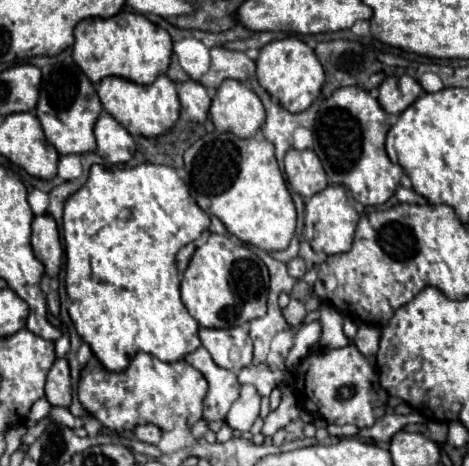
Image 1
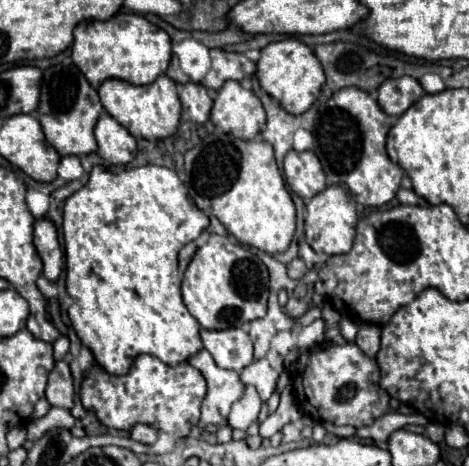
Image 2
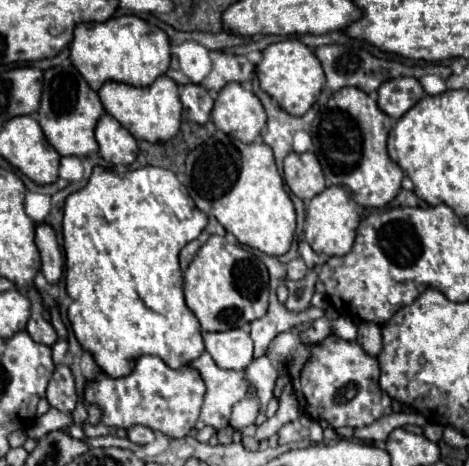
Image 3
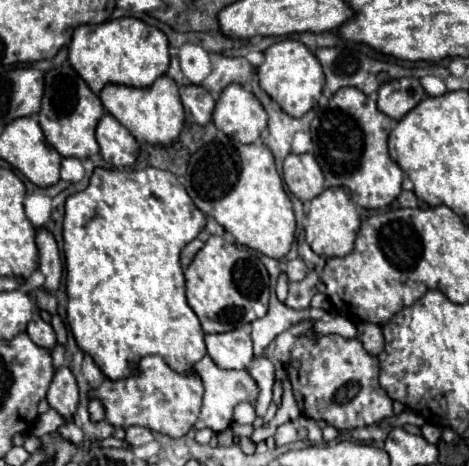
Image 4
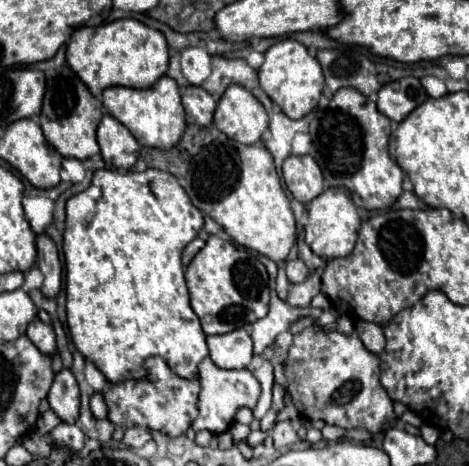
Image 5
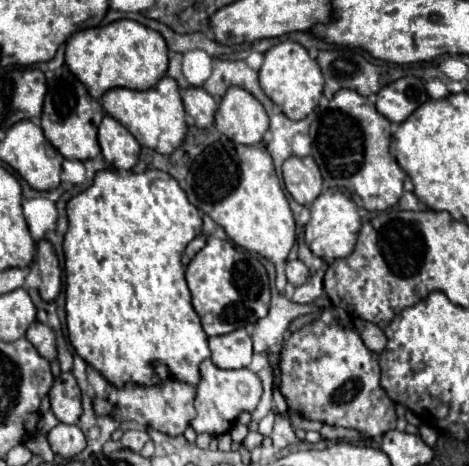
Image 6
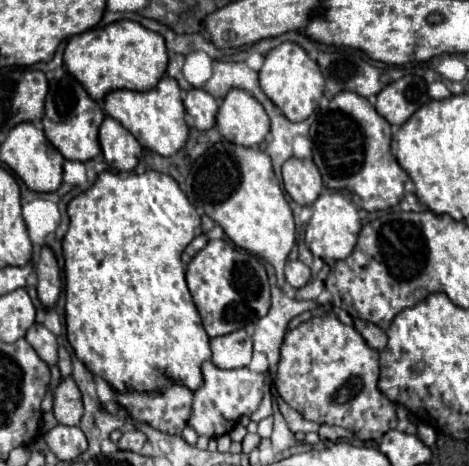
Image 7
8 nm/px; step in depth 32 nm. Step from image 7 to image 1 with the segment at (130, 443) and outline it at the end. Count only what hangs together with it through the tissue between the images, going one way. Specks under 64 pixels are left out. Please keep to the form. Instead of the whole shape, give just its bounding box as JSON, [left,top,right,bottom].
[134,424,160,444]

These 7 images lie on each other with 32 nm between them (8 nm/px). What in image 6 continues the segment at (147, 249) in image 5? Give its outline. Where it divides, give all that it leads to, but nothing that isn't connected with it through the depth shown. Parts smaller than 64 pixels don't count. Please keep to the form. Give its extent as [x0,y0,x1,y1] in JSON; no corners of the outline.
[64,170,210,388]

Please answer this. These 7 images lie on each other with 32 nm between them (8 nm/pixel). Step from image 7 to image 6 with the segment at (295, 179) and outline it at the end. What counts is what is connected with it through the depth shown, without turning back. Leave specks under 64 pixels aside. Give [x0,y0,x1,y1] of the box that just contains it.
[282,156,322,206]

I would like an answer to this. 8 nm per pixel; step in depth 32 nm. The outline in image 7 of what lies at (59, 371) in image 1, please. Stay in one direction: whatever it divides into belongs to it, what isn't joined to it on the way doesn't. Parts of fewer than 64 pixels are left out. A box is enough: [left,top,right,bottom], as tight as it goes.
[54,376,82,426]

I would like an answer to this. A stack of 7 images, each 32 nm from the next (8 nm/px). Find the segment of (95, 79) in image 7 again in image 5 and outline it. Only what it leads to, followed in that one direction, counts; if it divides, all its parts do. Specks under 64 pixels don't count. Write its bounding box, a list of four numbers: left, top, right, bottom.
[66,20,168,96]

